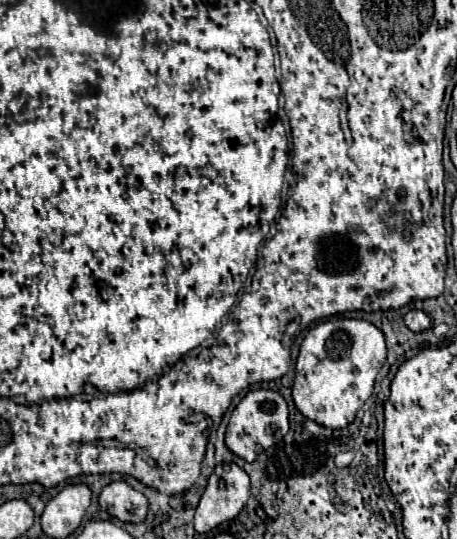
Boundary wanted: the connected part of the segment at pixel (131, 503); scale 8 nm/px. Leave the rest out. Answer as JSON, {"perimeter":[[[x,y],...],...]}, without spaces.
{"perimeter":[[[123,479],[103,487],[99,495],[99,505],[123,523],[143,523],[149,511],[147,497]]]}

